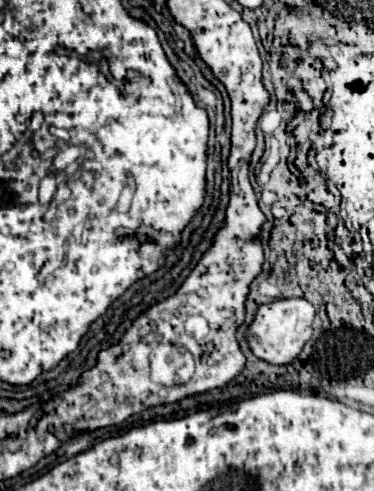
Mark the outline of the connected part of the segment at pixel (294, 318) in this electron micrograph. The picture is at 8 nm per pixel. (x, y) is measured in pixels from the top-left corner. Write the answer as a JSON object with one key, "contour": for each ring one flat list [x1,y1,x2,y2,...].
{"contour":[[279,298,269,304,261,304,245,332,247,344,257,358,269,364,289,364,311,338,313,318,315,310,305,298]]}

